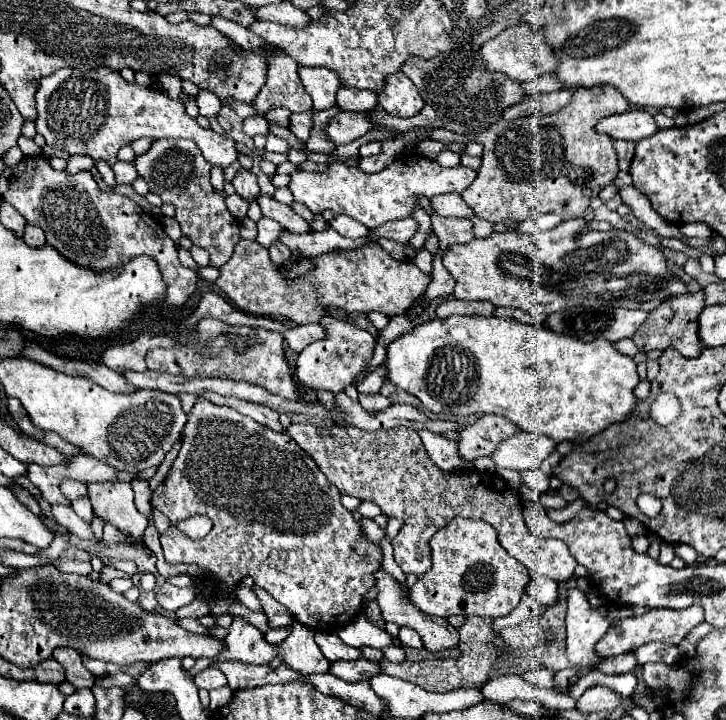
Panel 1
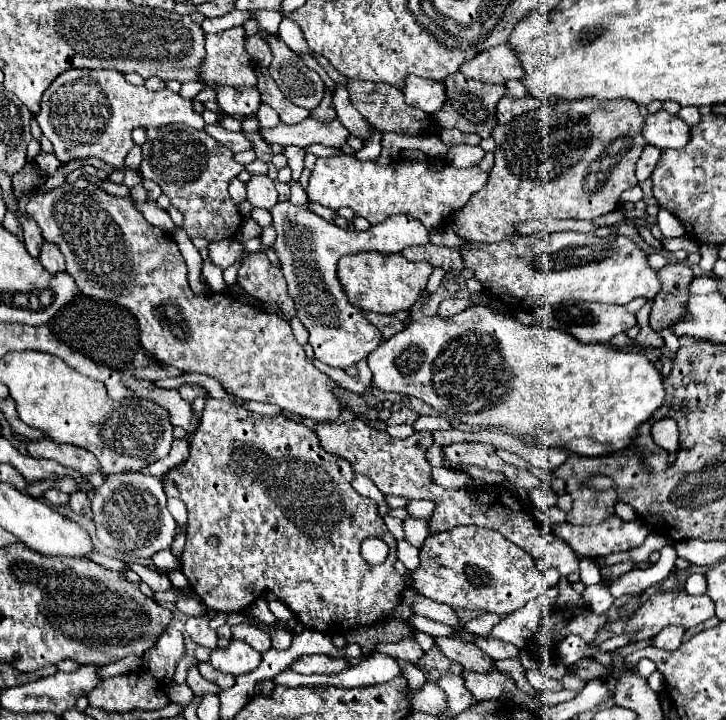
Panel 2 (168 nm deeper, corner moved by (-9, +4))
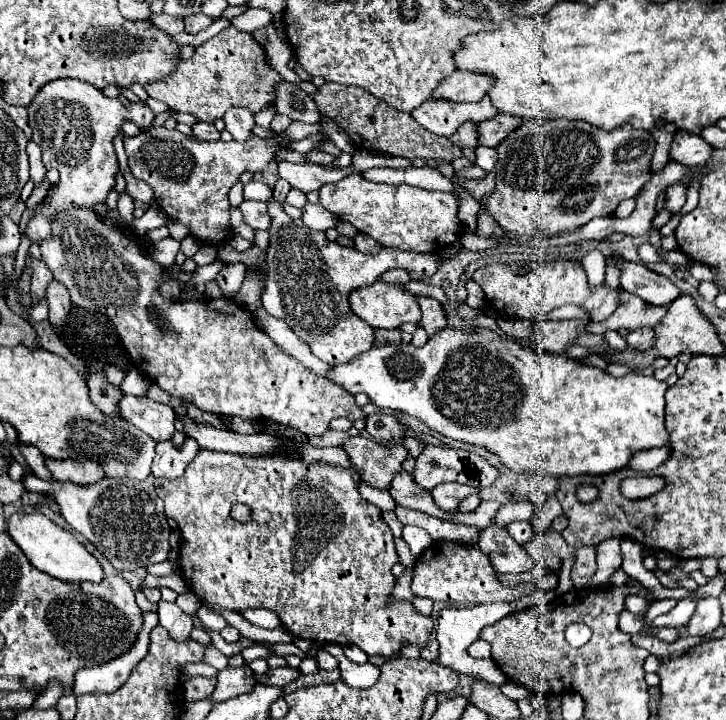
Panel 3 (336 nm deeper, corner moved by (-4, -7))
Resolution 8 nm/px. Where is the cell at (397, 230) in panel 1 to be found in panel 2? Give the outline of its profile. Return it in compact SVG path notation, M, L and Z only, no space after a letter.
M277 202L271 208L271 214L273 214L275 230L277 230L275 252L281 260L281 270L283 270L287 284L289 284L289 294L295 300L297 316L305 324L305 328L309 330L309 344L313 346L315 358L331 368L347 370L349 366L357 364L361 358L367 358L369 352L373 352L381 344L383 338L381 338L381 332L371 322L367 322L367 318L361 314L361 310L349 304L349 300L337 280L337 260L345 254L363 252L363 250L377 250L377 252L389 254L389 252L401 252L407 246L427 244L429 242L427 228L421 224L421 220L413 220L413 216L397 214L397 216L389 216L387 220L379 222L377 226L371 226L365 232L359 232L359 230L347 232L347 230L335 226L333 222L327 222L327 220L319 218L317 214L309 212L305 206L293 206L291 202Z

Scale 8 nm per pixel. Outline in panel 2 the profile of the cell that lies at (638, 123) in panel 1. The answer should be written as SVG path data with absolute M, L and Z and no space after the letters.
M665 110L645 116L641 134L645 142L657 148L683 148L689 142L689 126Z

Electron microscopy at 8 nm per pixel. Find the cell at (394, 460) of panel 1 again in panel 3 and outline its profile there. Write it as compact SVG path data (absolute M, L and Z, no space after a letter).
M350 437L344 443L344 451L358 469L362 481L372 487L388 489L394 475L402 469L402 461L408 457L406 447L400 443L380 445L368 437Z

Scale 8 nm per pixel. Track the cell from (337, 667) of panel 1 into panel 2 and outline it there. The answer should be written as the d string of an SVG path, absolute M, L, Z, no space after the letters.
M315 654L315 656L299 658L297 662L291 664L291 670L299 672L299 674L335 674L335 672L343 672L349 666L351 664L343 658Z

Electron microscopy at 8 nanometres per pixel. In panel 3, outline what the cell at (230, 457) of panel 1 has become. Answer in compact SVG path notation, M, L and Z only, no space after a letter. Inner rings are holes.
M200 449L198 455L188 463L186 473L174 481L170 479L154 479L154 487L158 497L164 501L166 507L166 515L172 517L180 531L182 531L182 545L180 545L180 569L184 579L188 581L190 589L202 599L208 601L212 605L220 605L224 609L230 611L242 611L242 609L270 609L274 611L280 621L282 627L300 639L308 639L314 643L338 643L338 645L356 645L360 647L366 655L380 655L380 657L396 657L400 653L402 647L406 645L420 645L426 643L434 621L432 617L420 615L414 605L410 601L398 601L388 605L388 597L396 585L396 579L392 575L392 567L398 563L398 553L394 549L394 537L390 527L384 523L382 513L376 505L368 503L360 493L358 493L358 483L360 483L360 475L358 471L350 471L350 469L342 469L342 467L332 467L326 463L316 463L316 465L306 465L300 459L288 459L288 455L280 453L280 455L256 455L256 457L246 457L246 455L232 455L232 453L218 453L218 451L208 451L208 449ZM232 503L246 503L252 509L252 519L248 523L236 523L234 519L228 517Z

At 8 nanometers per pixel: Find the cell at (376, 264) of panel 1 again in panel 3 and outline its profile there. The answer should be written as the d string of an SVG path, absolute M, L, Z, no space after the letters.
M376 281L364 289L356 289L350 293L350 307L352 311L364 319L374 329L398 329L402 323L418 323L420 321L420 307L412 293L406 293L400 285L390 285Z

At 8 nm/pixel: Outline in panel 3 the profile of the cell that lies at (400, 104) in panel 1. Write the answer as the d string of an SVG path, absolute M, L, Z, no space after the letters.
M488 97L476 103L452 103L452 101L438 101L426 99L420 107L412 111L414 119L432 131L434 135L450 137L462 123L482 123L496 115L496 107L490 103Z

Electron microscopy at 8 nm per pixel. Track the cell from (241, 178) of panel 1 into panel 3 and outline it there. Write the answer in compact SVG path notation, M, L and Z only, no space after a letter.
M242 201L240 209L242 209L246 225L250 225L254 229L270 231L272 219L268 215L268 205L266 203L262 203L262 201Z

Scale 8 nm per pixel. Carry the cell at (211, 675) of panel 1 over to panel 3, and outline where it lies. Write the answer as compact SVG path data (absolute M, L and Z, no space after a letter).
M194 675L194 677L184 679L184 697L186 697L186 701L200 701L200 699L208 697L214 687L216 687L214 677Z

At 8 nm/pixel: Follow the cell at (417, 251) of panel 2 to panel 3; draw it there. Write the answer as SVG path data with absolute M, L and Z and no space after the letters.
M388 269L386 273L380 275L380 281L386 281L386 283L394 283L394 285L404 285L410 281L410 275L402 269Z

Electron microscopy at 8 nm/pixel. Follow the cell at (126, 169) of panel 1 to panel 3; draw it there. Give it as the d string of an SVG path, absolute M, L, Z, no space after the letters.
M122 193L120 199L118 199L118 211L120 211L120 217L130 223L134 217L132 217L132 211L134 211L134 201L128 193Z

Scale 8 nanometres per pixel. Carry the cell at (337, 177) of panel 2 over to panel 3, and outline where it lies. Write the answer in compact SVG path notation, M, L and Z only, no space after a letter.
M352 173L320 189L320 205L342 221L354 225L360 233L374 237L378 243L416 253L438 253L460 239L464 227L458 219L458 201L452 193L436 193L406 183L388 185L372 183L360 173Z

